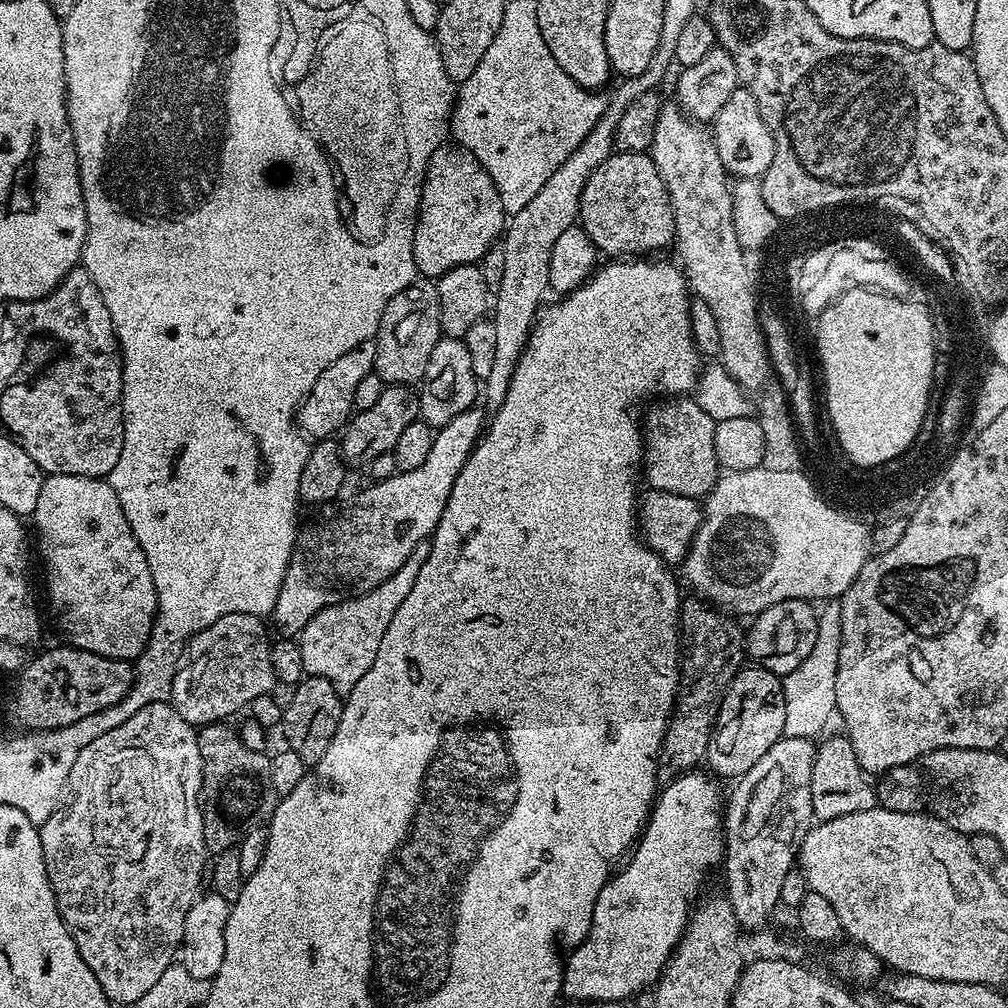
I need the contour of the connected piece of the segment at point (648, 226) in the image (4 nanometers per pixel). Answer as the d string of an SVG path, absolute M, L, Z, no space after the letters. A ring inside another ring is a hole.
M616 152L608 156L602 166L590 174L580 195L579 227L592 239L592 245L608 258L640 258L645 254L656 254L659 248L673 243L676 223L672 213L672 199L658 174L651 155L642 152Z

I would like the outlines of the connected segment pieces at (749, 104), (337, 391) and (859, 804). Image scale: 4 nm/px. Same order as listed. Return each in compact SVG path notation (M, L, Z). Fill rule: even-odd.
M743 86L736 87L716 119L711 121L712 140L718 150L718 158L722 158L722 166L729 177L756 176L763 177L764 172L774 162L774 138L772 131L766 126L762 114L758 110L758 102L754 102L754 94L750 94Z
M370 339L354 350L344 352L342 358L322 370L318 382L314 382L311 392L308 393L307 400L298 409L298 427L301 433L316 442L335 437L353 415L354 390L358 390L358 382L362 382L362 378L366 378L366 374L374 371L375 367L376 342L375 339Z
M847 735L832 736L829 740L819 741L810 774L810 802L812 814L817 821L833 820L850 813L870 810L877 807L875 787L868 784L866 774L854 754L854 746Z

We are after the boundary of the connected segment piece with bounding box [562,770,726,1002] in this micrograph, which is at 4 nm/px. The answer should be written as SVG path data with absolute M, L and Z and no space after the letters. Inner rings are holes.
M693 770L691 772L679 773L668 785L663 785L662 791L657 795L652 811L649 813L648 822L644 825L639 837L638 843L635 845L634 851L627 857L628 865L624 869L621 867L619 871L615 873L609 879L608 883L602 886L602 890L598 894L598 898L594 902L594 914L592 915L592 929L588 932L588 936L583 942L577 944L575 948L571 949L569 958L566 960L566 971L564 974L564 986L562 989L563 995L566 997L573 996L576 1000L593 1000L593 1002L599 1002L602 1000L615 1000L617 1002L623 1002L627 996L632 996L635 992L640 992L643 988L651 989L655 985L656 981L660 978L660 973L664 971L664 968L668 964L669 958L672 956L672 952L676 948L677 942L680 941L680 937L684 935L684 930L688 926L688 920L690 917L690 904L688 908L688 896L692 896L700 887L704 884L704 879L708 876L708 871L712 867L719 865L726 856L726 845L724 842L724 814L722 811L722 792L716 789L717 781L713 779L707 771L700 772L701 770Z

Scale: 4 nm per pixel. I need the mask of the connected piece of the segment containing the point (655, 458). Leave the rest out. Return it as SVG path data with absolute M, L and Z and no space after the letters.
M684 398L679 402L660 402L664 404L649 410L648 421L645 419L642 424L645 447L642 453L642 476L643 479L644 476L648 479L649 489L704 498L722 475L722 464L715 456L714 436L717 421L708 418L706 410L702 410L699 402L688 399L692 398Z

